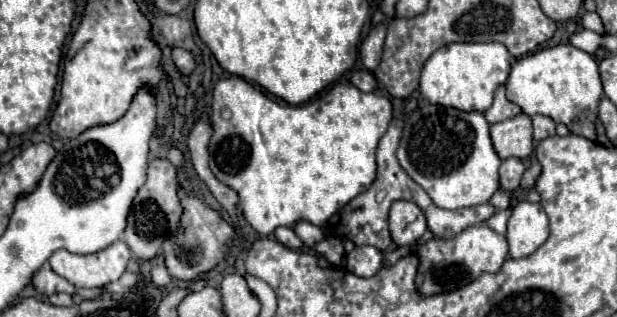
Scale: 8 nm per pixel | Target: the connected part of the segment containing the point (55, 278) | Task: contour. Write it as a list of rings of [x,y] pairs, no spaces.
[[[48,262],[45,263],[44,268],[34,272],[32,286],[34,286],[34,290],[38,294],[44,294],[44,296],[50,296],[50,294],[56,294],[56,292],[66,292],[66,294],[74,294],[76,292],[76,288],[68,280],[64,280],[51,267],[49,268]]]

